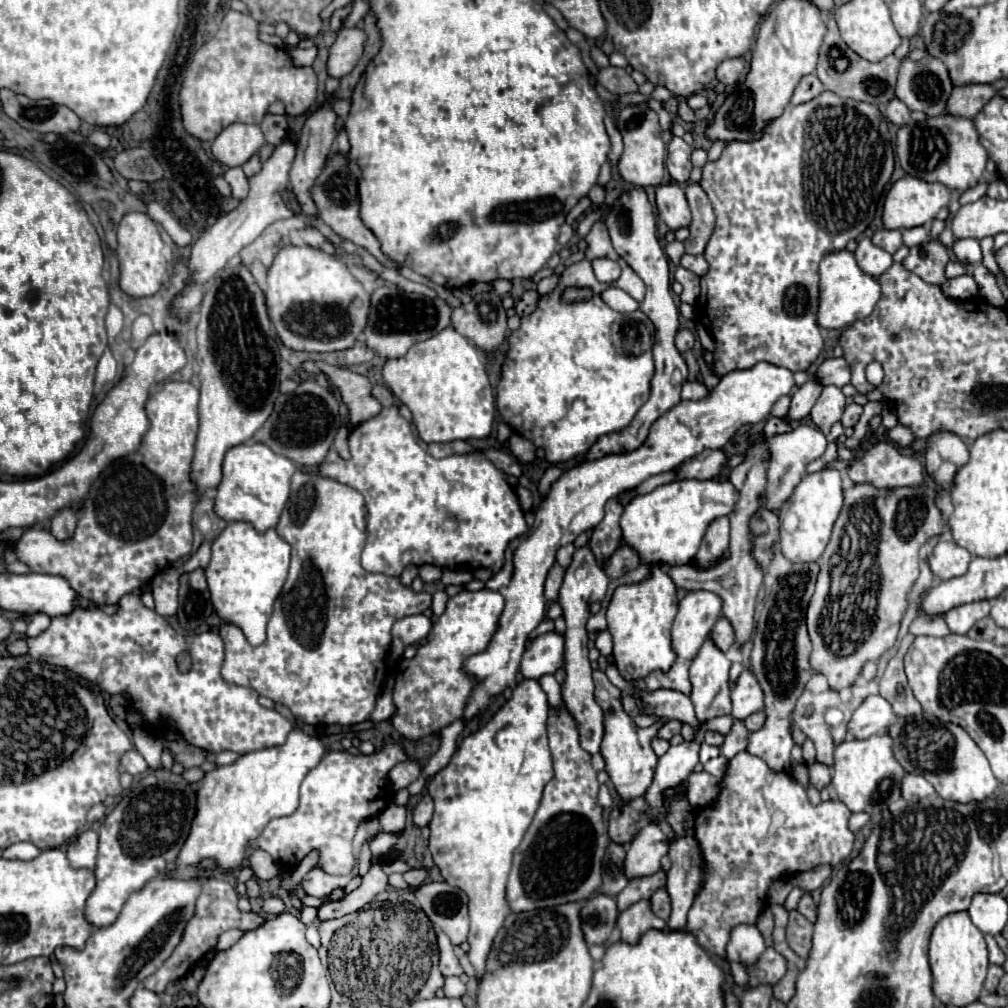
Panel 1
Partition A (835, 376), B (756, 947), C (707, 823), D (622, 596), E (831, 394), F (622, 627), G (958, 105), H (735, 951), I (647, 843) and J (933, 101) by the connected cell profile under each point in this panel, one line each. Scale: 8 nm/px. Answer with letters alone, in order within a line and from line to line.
A
B H
C
D F
E
G
I
J

